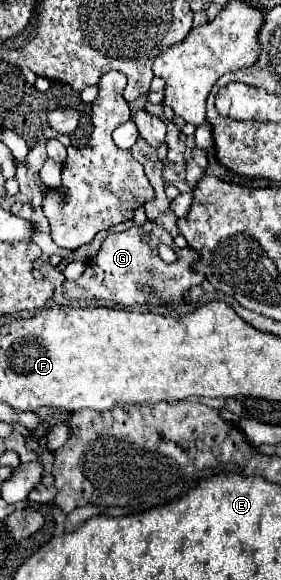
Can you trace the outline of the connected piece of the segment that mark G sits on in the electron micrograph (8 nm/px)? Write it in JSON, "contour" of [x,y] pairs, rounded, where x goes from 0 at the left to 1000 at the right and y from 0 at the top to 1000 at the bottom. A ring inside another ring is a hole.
{"contour":[[[520,383],[512,390],[470,390],[427,403],[384,403],[363,417],[356,434],[306,452],[306,466],[278,483],[235,483],[221,490],[221,503],[242,517],[370,517],[427,528],[648,528],[655,510],[683,493],[712,493],[726,476],[690,466],[690,452],[705,448],[705,434],[676,424],[633,428],[612,407],[562,390],[555,383]],[[505,397],[541,400],[541,417],[512,421],[498,414]],[[562,421],[605,421],[619,434],[633,434],[633,448],[619,455],[584,455],[562,441]]]}

